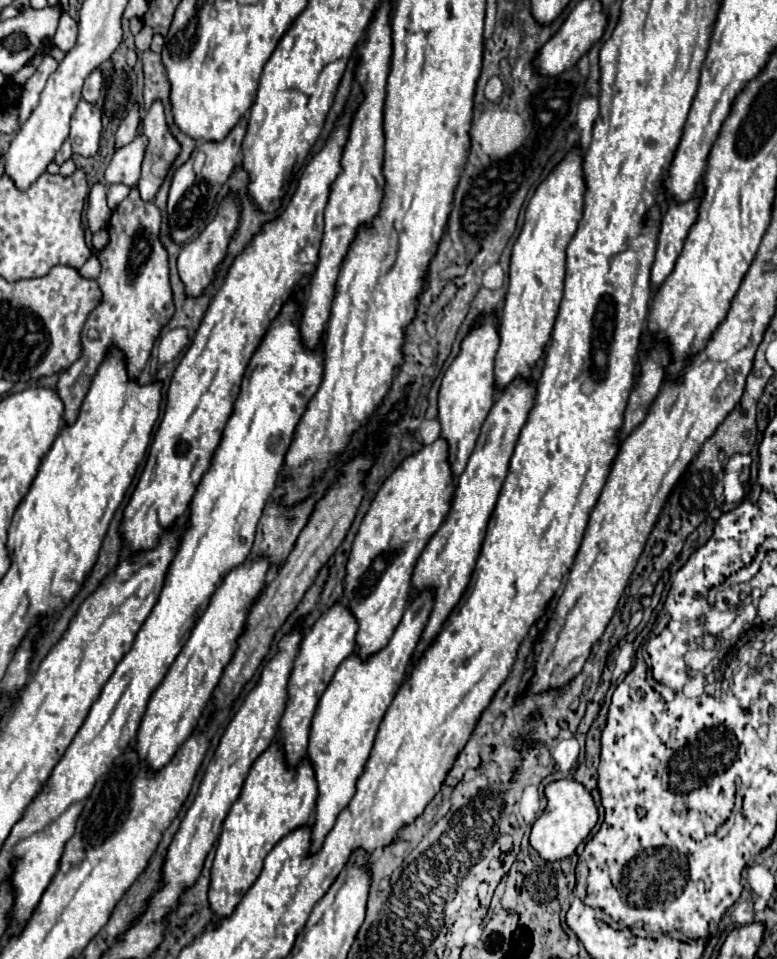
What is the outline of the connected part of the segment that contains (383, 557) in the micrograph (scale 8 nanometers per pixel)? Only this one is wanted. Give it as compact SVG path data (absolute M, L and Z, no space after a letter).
M438 438L434 444L424 446L416 454L406 458L388 476L388 480L382 484L376 498L372 500L372 506L358 528L358 534L354 538L354 544L348 556L346 574L344 574L344 594L342 594L342 604L358 622L356 648L360 648L364 656L372 656L372 652L380 652L380 648L388 644L388 636L392 636L392 628L400 624L400 616L404 614L404 608L408 606L408 600L410 600L410 578L412 578L414 564L420 552L426 548L428 540L444 522L450 510L452 494L454 494L454 480L448 464L448 442L444 438Z

